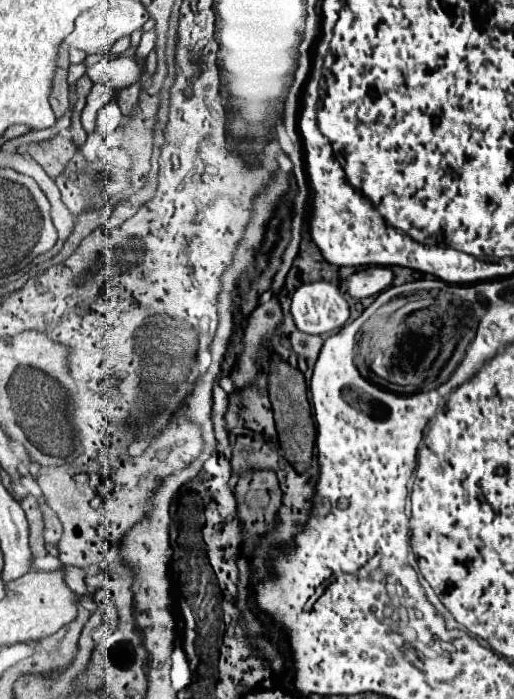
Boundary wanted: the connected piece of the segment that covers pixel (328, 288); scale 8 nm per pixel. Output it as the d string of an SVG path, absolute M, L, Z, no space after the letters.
M309 282L293 294L291 314L301 332L323 334L343 326L351 312L337 284Z

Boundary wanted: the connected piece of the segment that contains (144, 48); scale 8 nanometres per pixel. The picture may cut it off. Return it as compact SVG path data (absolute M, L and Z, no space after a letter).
M155 28L147 30L147 32L143 34L143 38L141 38L141 44L139 44L139 48L137 48L135 56L139 56L139 58L145 58L145 56L147 56L147 54L153 50L153 46L155 46L155 38L157 38L157 32L155 32Z

